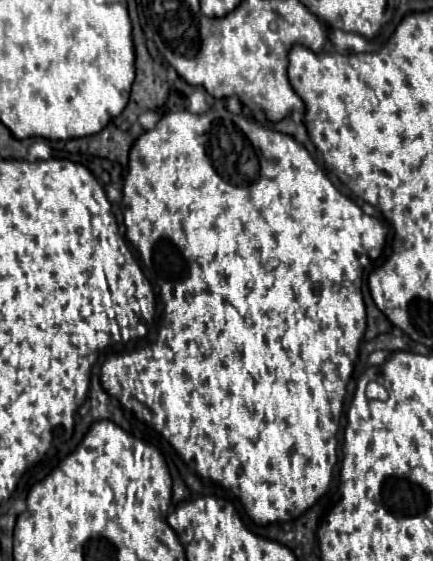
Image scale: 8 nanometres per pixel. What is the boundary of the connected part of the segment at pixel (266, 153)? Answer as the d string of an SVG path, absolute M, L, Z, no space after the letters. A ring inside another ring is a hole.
M218 104L208 108L204 114L168 110L152 130L144 130L140 138L136 138L128 154L128 174L124 176L120 208L126 224L126 238L140 252L144 274L156 286L164 310L158 336L152 344L125 354L112 354L105 359L100 377L104 390L160 432L176 448L182 460L204 480L230 488L242 500L254 522L272 524L298 518L328 490L332 480L338 448L336 432L346 384L352 376L358 346L366 330L366 310L360 292L362 272L368 266L374 266L382 256L386 228L380 220L364 214L348 196L340 194L312 160L308 150L292 136L266 130L258 122L244 118L242 114L232 114ZM314 288L320 288L320 294L314 294Z

